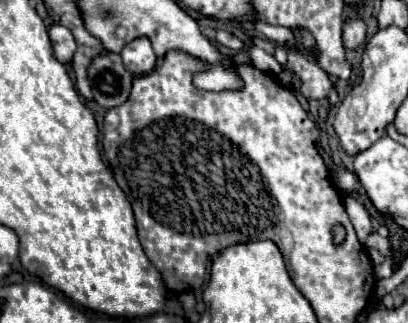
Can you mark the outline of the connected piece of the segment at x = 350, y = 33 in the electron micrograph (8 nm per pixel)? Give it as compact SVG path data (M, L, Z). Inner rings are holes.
M349 16L343 26L343 46L349 50L355 50L359 44L363 44L367 36L365 32L367 32L367 24L357 16Z

